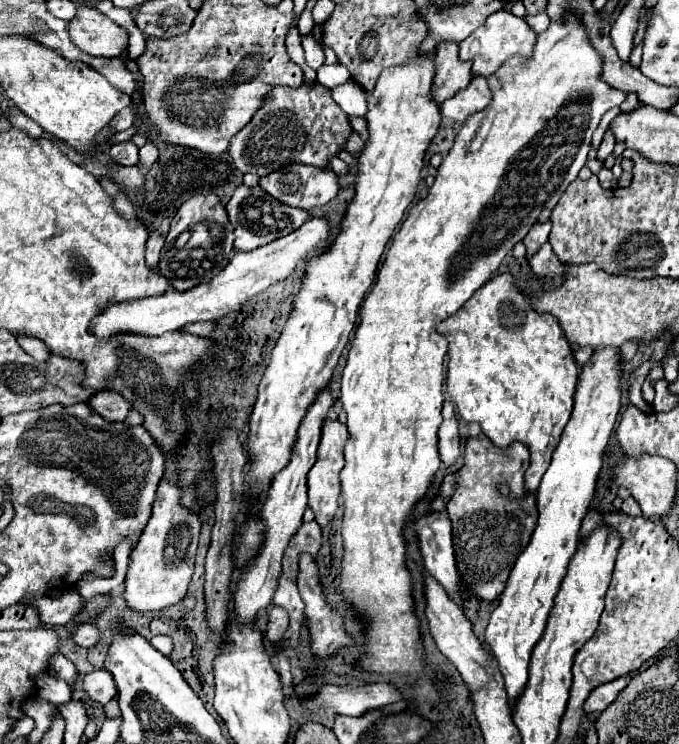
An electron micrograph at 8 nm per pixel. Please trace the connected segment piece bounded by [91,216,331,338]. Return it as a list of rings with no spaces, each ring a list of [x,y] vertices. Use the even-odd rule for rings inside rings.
[[[325,216],[309,218],[299,230],[287,234],[285,238],[269,242],[267,246],[261,246],[251,252],[237,252],[229,260],[229,264],[209,284],[199,284],[193,290],[185,290],[185,292],[177,292],[175,288],[169,288],[161,296],[151,296],[151,298],[141,298],[141,300],[109,306],[103,314],[99,314],[91,322],[91,332],[99,338],[107,338],[117,332],[159,336],[169,330],[179,330],[191,322],[219,320],[231,312],[241,310],[241,306],[249,302],[253,296],[257,296],[259,292],[291,276],[295,266],[301,260],[305,260],[311,252],[317,252],[319,248],[325,246],[325,242],[329,240],[329,234],[331,234],[331,228]]]

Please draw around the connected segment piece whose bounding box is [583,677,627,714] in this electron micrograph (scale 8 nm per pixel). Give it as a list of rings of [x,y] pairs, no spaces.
[[[625,677],[617,678],[617,680],[613,680],[613,682],[607,682],[607,684],[601,684],[601,686],[597,686],[591,694],[589,694],[589,698],[585,700],[585,712],[587,714],[591,714],[591,712],[603,712],[615,698],[617,698],[617,694],[623,690],[627,686],[627,682],[625,682]]]

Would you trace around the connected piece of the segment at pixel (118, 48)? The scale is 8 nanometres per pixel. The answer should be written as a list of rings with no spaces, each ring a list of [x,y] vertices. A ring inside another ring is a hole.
[[[77,4],[75,18],[71,18],[67,32],[71,34],[71,42],[83,52],[103,58],[121,56],[129,38],[121,26],[87,4]]]

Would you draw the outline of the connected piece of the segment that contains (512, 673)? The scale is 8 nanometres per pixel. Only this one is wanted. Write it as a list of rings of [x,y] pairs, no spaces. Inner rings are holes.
[[[617,348],[597,350],[591,358],[591,366],[583,366],[571,418],[561,434],[559,446],[553,452],[553,460],[537,488],[537,528],[531,536],[529,546],[517,558],[505,590],[499,596],[499,604],[487,624],[485,644],[499,664],[511,708],[515,708],[515,698],[523,694],[531,650],[543,636],[555,594],[559,592],[559,586],[567,574],[567,566],[577,550],[581,522],[595,496],[597,476],[603,466],[603,452],[621,408],[619,380],[621,366]]]

